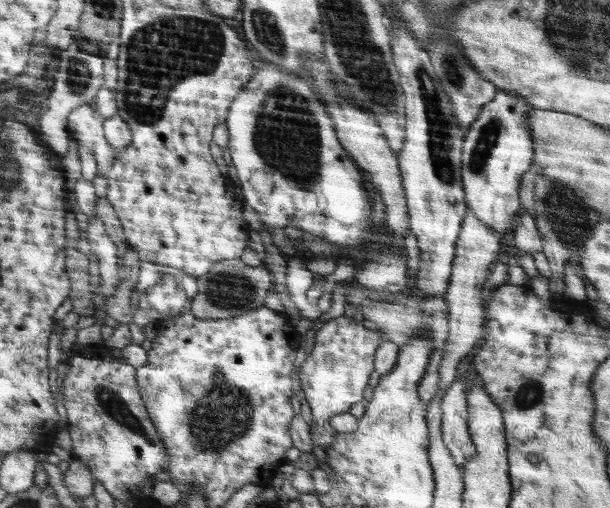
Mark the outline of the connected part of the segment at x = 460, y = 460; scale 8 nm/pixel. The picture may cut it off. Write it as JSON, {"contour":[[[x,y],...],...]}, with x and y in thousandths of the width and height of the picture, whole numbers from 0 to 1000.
{"contour":[[[759,744],[751,748],[725,785],[725,854],[743,904],[757,927],[757,915],[779,896],[780,884],[766,841],[767,793],[764,774],[767,758]]]}

